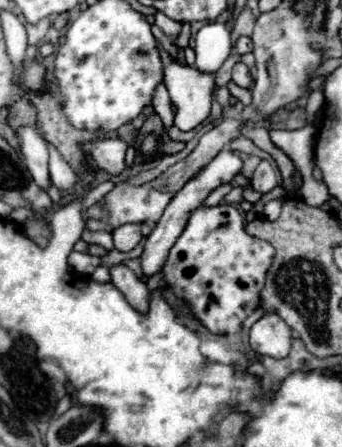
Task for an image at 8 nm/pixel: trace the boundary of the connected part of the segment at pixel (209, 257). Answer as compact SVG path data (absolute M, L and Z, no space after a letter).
M221 203L217 207L201 205L189 213L185 231L171 247L169 259L163 267L163 279L177 299L187 301L189 311L195 315L195 319L201 325L205 325L211 333L231 335L231 333L239 333L243 321L259 307L259 293L263 289L263 281L265 281L267 269L271 267L273 255L275 255L275 249L267 241L261 241L245 233L245 221L237 207L229 203Z

